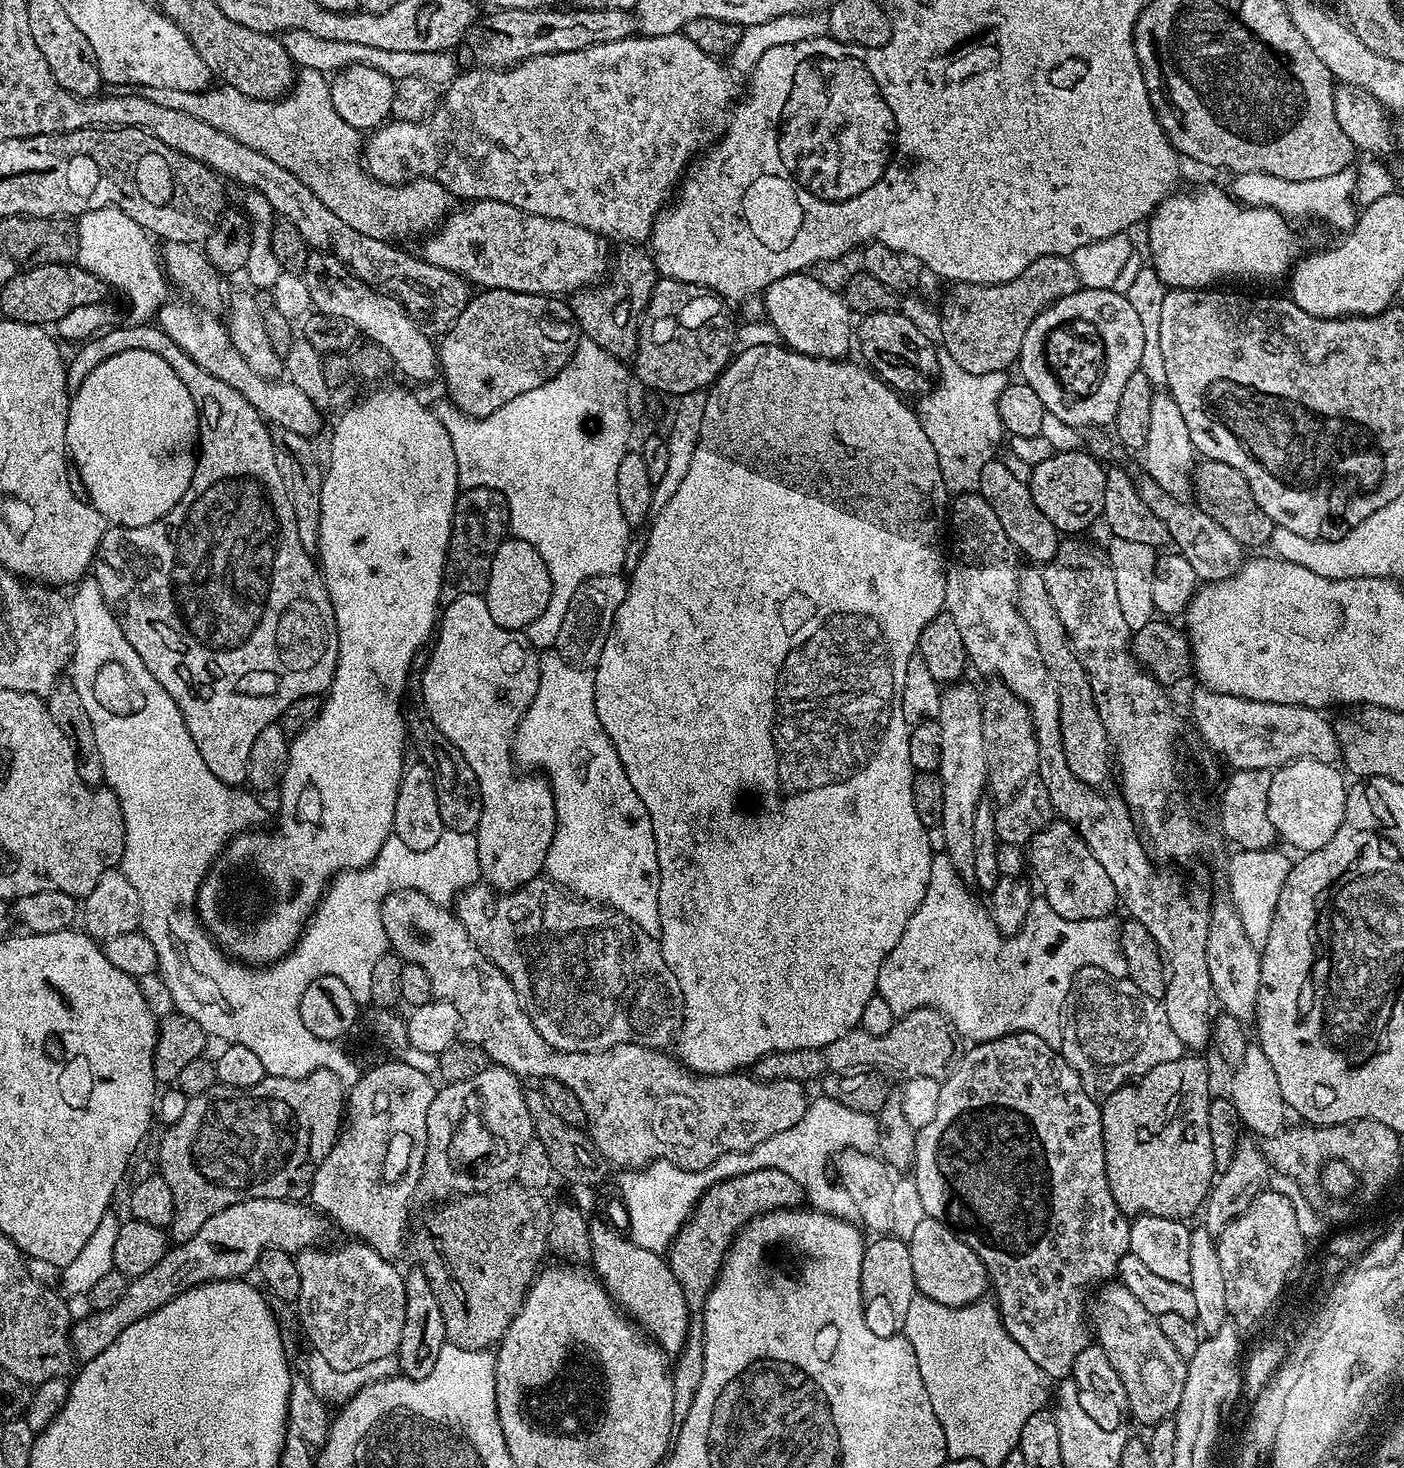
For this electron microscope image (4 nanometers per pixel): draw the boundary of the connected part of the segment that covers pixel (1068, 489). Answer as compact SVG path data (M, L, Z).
M1053 451L1046 462L1032 465L1032 477L1027 486L1034 498L1034 506L1050 518L1050 522L1061 534L1084 534L1095 520L1099 521L1104 514L1104 495L1106 494L1105 465L1091 451L1060 452Z

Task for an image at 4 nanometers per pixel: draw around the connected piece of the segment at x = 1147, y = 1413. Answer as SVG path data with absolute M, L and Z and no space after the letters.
M1121 1282L1105 1283L1095 1296L1096 1309L1090 1312L1094 1340L1106 1350L1110 1366L1114 1366L1118 1378L1122 1378L1131 1419L1151 1426L1175 1417L1176 1408L1182 1402L1182 1386L1186 1386L1188 1366L1178 1350L1170 1346L1166 1334L1162 1334L1158 1317L1147 1311Z

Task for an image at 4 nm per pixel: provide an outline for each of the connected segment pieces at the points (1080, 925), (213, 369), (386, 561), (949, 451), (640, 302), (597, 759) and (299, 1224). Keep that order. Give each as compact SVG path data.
M940 850L930 862L930 882L926 894L914 910L914 918L906 922L898 946L886 954L878 970L876 991L894 1010L899 1018L919 1008L933 1008L956 1027L960 1037L968 1042L993 1040L1015 1032L1033 1032L1051 1048L1059 1049L1064 1037L1066 1005L1074 991L1074 981L1093 964L1109 978L1127 977L1126 958L1120 945L1120 924L1112 916L1101 920L1067 920L1062 914L1054 914L1048 901L1033 899L1030 914L1015 936L1005 936L992 921L987 907L976 904L968 893L969 885L954 870L948 853Z
M188 302L183 303L163 304L158 315L160 329L171 340L178 342L180 349L188 354L199 368L214 374L214 378L226 382L226 386L234 386L234 390L238 390L238 394L242 394L242 398L246 398L246 402L250 402L250 406L254 406L254 410L258 410L260 417L269 425L286 426L286 430L294 430L294 434L315 437L315 432L320 428L321 409L287 379L267 380L262 378L262 374L250 370L242 354L238 354L234 342L230 342L225 321L217 313L208 312Z
M380 388L377 392L372 392L369 396L362 397L357 404L350 405L349 408L341 414L340 421L337 422L336 429L332 432L332 445L328 448L328 460L326 456L326 467L324 468L324 481L322 482L322 530L320 531L320 550L318 553L318 564L322 569L324 585L330 594L330 602L334 606L334 614L336 615L336 633L338 634L338 662L336 663L336 673L332 679L332 684L328 687L327 693L323 697L318 715L316 715L306 727L302 728L296 736L291 737L288 746L288 765L284 771L284 777L281 778L278 785L278 793L280 792L280 817L276 820L276 829L274 829L273 832L242 833L243 831L241 831L239 834L233 835L231 839L229 839L224 851L216 857L215 864L209 868L208 874L205 876L204 881L200 883L200 889L196 895L196 914L199 916L200 922L204 926L204 931L212 937L217 948L223 950L225 953L231 954L233 957L239 958L241 961L251 962L256 966L267 966L276 963L276 961L282 959L283 956L289 955L292 949L296 947L296 942L300 939L304 929L308 927L316 907L318 907L321 900L324 899L325 888L327 888L341 872L354 868L364 868L367 864L372 864L374 858L382 850L386 838L393 835L394 806L398 802L398 786L400 785L400 779L402 778L402 774L406 767L406 759L404 760L406 716L403 711L400 713L400 695L403 694L404 687L408 684L408 671L412 668L412 659L415 658L416 651L418 651L424 643L426 643L425 645L429 643L430 637L433 635L434 629L438 624L438 609L441 607L440 587L444 581L444 563L448 557L448 543L450 542L450 534L452 533L452 519L454 518L456 498L460 495L461 491L462 489L458 482L458 462L454 458L454 442L450 442L450 434L446 434L446 426L442 426L442 422L438 422L435 411L433 411L429 405L427 408L418 397L411 396L406 389Z
M939 351L939 374L933 389L919 397L916 413L922 422L934 452L938 454L939 469L942 471L943 481L946 482L949 493L963 494L979 489L982 469L988 462L995 459L996 448L1004 437L1001 418L999 418L998 398L1003 390L1012 382L1011 373L1004 369L991 374L976 375L963 370L958 362L951 358L948 352Z
M624 246L621 249L616 260L614 256L614 267L607 279L599 286L589 286L575 293L571 297L570 307L572 320L587 339L596 342L618 360L628 362L636 355L640 319L644 317L658 279L658 264L656 268L647 247Z
M544 654L540 656L540 681L538 682L538 694L534 694L534 702L530 702L530 706L526 710L526 714L518 722L516 727L516 737L512 739L512 754L517 765L523 766L528 770L539 770L550 781L556 793L556 833L552 839L550 850L546 854L546 862L544 863L544 872L547 879L552 880L555 884L560 885L561 888L567 890L569 893L575 894L583 899L593 902L599 902L609 908L614 908L616 911L621 912L626 918L630 918L633 922L644 932L653 934L659 933L660 930L660 915L658 914L658 886L660 885L660 871L658 870L658 850L654 842L654 834L652 833L652 823L650 822L650 814L646 810L646 806L642 806L642 798L638 798L638 794L634 794L634 786L630 786L630 778L626 778L626 770L622 766L622 762L618 758L618 750L614 746L614 742L610 742L610 738L606 734L606 730L602 730L602 722L598 722L598 710L594 706L594 675L587 667L569 664L563 656L559 654Z
M250 1198L226 1210L218 1210L214 1218L206 1218L202 1230L186 1242L169 1247L168 1252L146 1274L129 1279L128 1289L110 1306L110 1310L93 1311L72 1325L72 1354L77 1361L93 1360L126 1330L142 1318L154 1314L178 1294L207 1284L209 1280L235 1280L247 1277L255 1269L258 1258L268 1248L299 1253L321 1243L330 1224L311 1203L278 1198Z

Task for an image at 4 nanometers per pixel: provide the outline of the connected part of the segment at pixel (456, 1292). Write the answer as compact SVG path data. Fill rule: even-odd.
M509 1182L488 1192L472 1192L468 1196L449 1199L433 1207L436 1209L421 1222L410 1244L416 1247L419 1267L423 1268L430 1282L434 1298L438 1298L447 1343L479 1352L499 1345L524 1295L528 1293L528 1287L545 1263L552 1217L552 1204L546 1197L544 1192L535 1192L523 1188L521 1184Z

